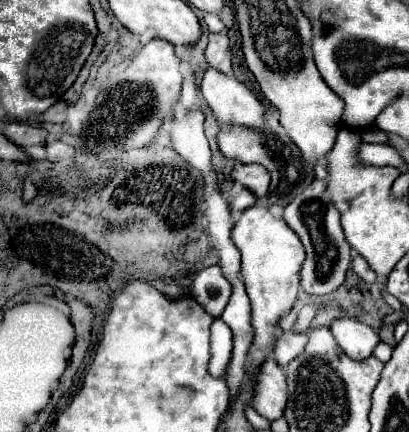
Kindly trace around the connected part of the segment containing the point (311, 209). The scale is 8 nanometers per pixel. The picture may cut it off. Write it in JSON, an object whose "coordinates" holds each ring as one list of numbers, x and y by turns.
{"coordinates":[[315,180,305,192,301,192,301,196,297,196,285,208,283,218,297,232,307,252,307,258,301,270,301,290,311,296,327,296,335,292,345,282,345,274,351,264,351,248,341,228,341,214,329,200,325,182]]}

